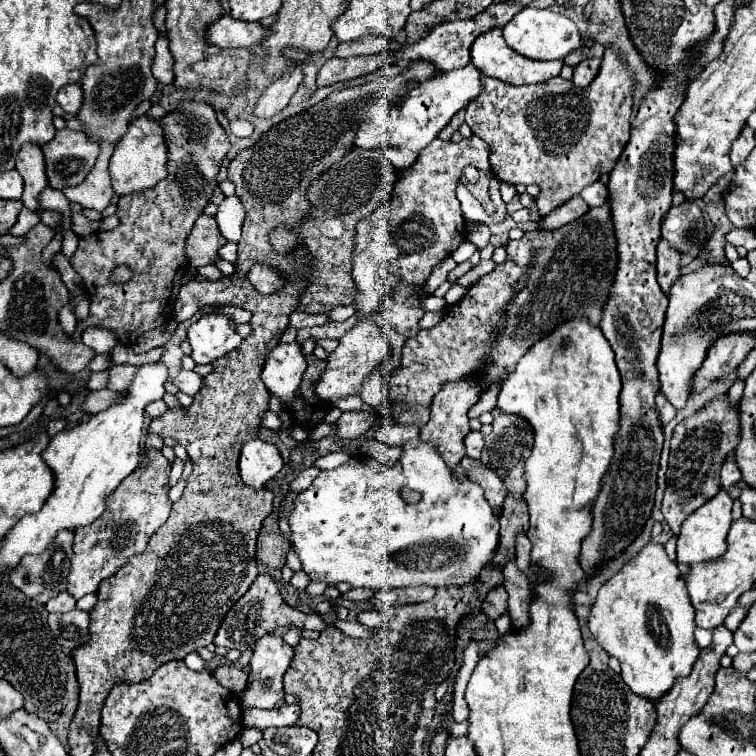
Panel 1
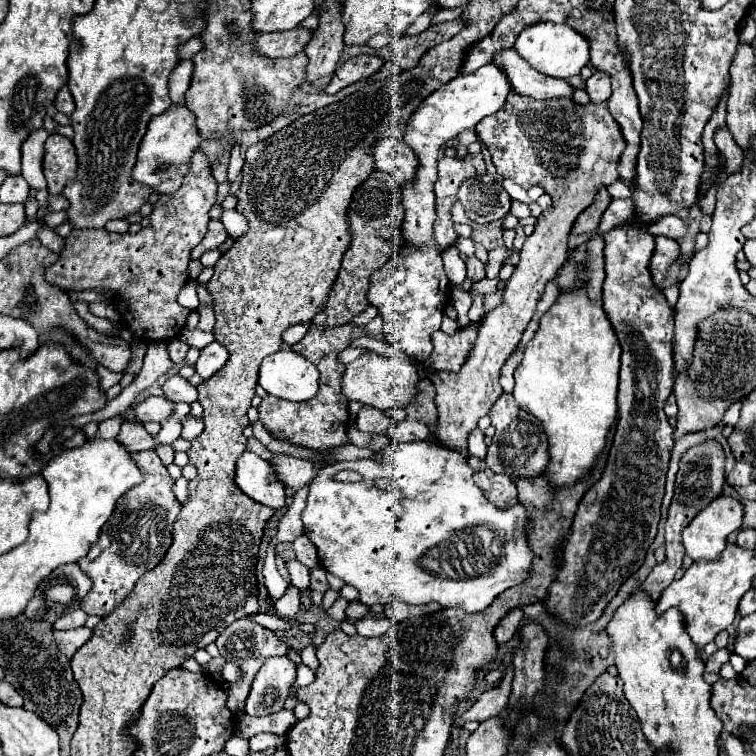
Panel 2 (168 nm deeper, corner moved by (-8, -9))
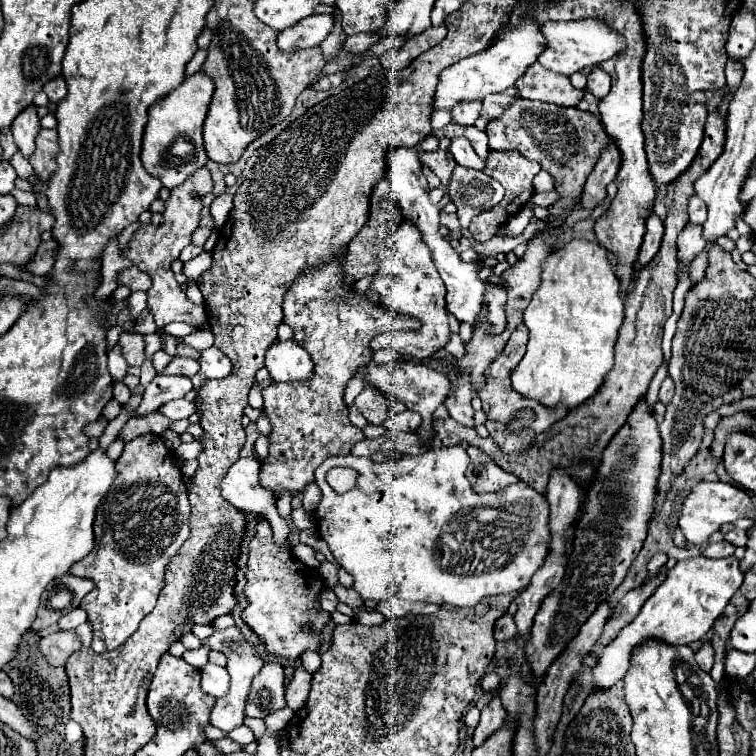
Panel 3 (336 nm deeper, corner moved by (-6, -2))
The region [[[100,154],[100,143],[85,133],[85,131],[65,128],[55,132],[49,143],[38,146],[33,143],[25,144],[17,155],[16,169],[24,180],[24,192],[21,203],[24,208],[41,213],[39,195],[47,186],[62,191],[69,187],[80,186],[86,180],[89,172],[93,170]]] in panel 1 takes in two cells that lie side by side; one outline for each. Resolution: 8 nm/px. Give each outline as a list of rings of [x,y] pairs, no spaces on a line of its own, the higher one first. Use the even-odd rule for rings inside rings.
[[[67,127],[56,131],[54,138],[40,147],[49,186],[59,191],[80,186],[93,170],[100,154],[100,143],[89,138],[85,131]]]
[[[33,143],[25,144],[17,155],[16,169],[24,180],[21,203],[24,204],[24,208],[41,213],[39,195],[49,186],[41,147]]]

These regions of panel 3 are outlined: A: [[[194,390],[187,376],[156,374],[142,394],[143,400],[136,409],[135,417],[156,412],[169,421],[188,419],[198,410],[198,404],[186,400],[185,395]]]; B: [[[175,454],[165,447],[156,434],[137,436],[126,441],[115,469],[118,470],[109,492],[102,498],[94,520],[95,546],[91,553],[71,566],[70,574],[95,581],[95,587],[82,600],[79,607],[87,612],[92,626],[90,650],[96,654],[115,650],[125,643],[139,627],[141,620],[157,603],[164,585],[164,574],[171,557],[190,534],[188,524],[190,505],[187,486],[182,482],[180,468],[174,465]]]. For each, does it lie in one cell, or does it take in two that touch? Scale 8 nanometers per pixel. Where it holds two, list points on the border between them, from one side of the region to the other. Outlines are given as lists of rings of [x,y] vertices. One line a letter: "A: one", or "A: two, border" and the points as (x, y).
A: two, border (183, 397), (171, 399), (163, 403), (156, 411)
B: one

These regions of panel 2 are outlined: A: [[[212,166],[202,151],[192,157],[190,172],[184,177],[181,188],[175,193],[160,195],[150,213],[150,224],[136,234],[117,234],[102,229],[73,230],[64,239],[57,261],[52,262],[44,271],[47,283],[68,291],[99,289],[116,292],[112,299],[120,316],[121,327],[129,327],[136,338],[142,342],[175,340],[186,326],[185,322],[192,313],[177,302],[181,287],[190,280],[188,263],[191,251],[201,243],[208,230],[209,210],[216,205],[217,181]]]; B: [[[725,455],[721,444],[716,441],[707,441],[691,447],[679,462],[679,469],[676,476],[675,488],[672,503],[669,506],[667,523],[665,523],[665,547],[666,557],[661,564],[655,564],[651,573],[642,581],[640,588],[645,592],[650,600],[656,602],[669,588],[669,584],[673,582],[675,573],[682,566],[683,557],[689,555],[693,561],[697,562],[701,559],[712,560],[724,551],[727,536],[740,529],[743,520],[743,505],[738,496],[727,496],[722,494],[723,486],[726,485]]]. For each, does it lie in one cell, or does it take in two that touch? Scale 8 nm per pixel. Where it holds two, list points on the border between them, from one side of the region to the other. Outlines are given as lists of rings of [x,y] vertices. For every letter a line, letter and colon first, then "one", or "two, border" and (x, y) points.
A: one
B: two, border (721, 494), (714, 497), (682, 529), (681, 542), (686, 554)

